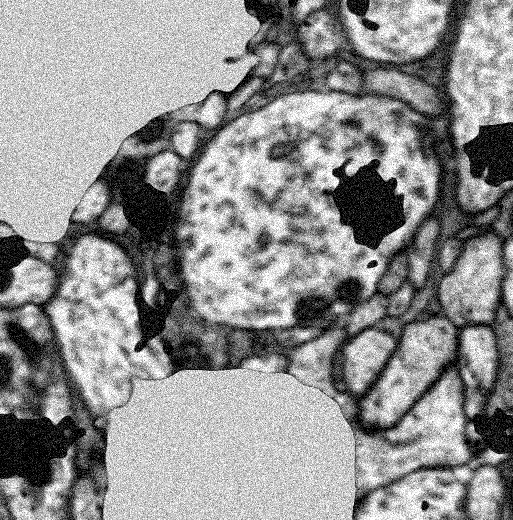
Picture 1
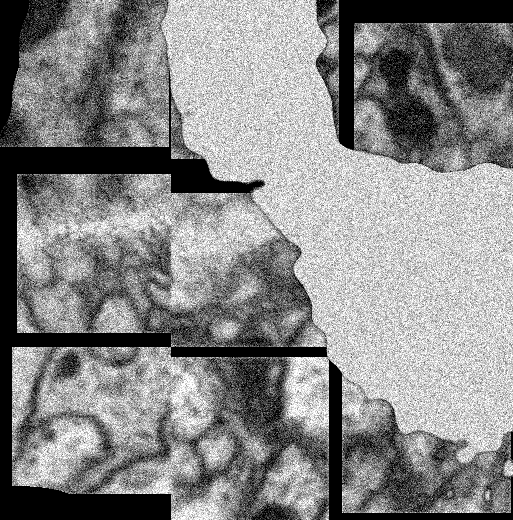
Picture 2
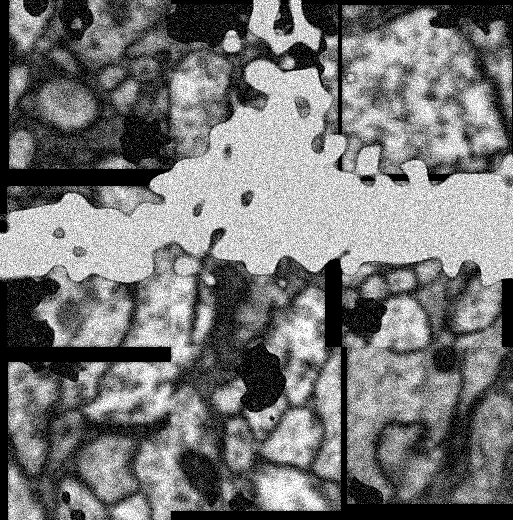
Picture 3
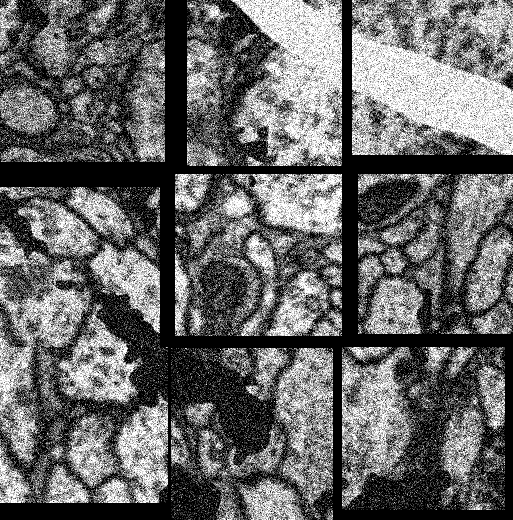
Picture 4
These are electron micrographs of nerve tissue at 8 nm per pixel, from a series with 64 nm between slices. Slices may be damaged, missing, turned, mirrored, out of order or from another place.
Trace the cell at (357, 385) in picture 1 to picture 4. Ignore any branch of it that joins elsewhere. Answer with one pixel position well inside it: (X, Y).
(399, 318)

